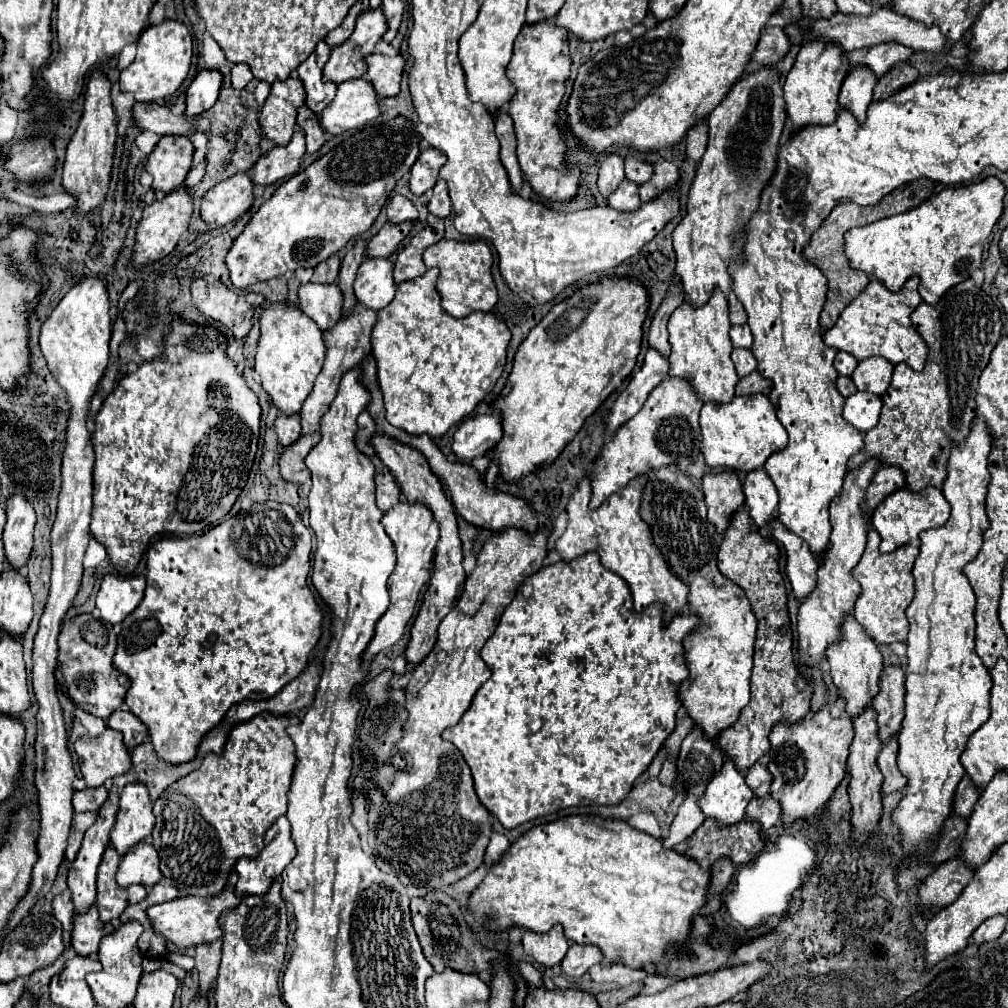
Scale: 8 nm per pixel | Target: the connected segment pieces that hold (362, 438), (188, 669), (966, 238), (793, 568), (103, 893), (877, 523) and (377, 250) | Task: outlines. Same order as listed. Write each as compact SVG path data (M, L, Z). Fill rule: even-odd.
M362 411L362 413L358 415L358 431L356 431L354 443L356 443L358 451L362 451L362 453L368 455L368 457L374 457L374 449L368 445L370 437L374 435L374 431L376 431L374 421L370 419L370 415L368 415L366 411Z
M264 501L264 503L254 503L248 513L228 517L226 521L212 527L210 531L200 535L192 534L190 537L162 537L150 547L146 561L146 569L148 569L146 595L142 603L130 613L130 617L122 621L122 631L118 635L118 647L114 655L114 667L130 677L132 685L126 693L124 703L128 705L130 713L134 713L148 727L150 743L154 745L154 753L158 755L158 759L170 765L182 765L192 761L198 755L198 745L204 739L204 735L224 719L226 711L232 705L238 705L244 699L252 699L252 701L270 699L306 669L308 655L320 639L320 625L324 619L322 607L316 603L312 591L306 585L310 573L310 543L312 543L310 531L304 527L300 515L290 505Z
M988 177L970 185L946 187L912 211L850 229L844 235L848 265L878 279L894 293L910 277L918 275L922 299L928 305L936 305L950 287L966 281L982 265L982 241L992 233L1002 215L1004 193L1002 181Z
M776 519L770 521L774 527L772 537L780 541L786 549L786 575L792 585L792 593L798 601L804 601L816 587L816 569L818 561L814 555L810 555L810 549L806 547L806 541L802 541L798 535L792 535L778 523Z
M106 847L102 863L98 867L98 895L96 895L96 907L100 913L100 919L104 923L118 919L120 913L130 905L145 899L146 888L142 885L120 887L116 883L116 871L120 865L120 855L114 851L114 847Z
M926 487L918 493L912 493L910 489L898 489L890 497L886 497L872 513L872 525L882 537L880 551L882 553L892 553L894 549L918 539L918 535L926 529L940 527L946 523L950 517L950 505L944 499L942 491L936 487Z
M386 223L382 229L380 229L380 233L378 235L374 235L370 241L368 241L368 245L366 245L366 255L364 257L376 257L376 259L386 259L386 257L390 257L396 249L398 249L398 245L400 245L400 241L412 231L412 227L414 225L410 225L410 223L402 223L402 225L394 225L394 223Z

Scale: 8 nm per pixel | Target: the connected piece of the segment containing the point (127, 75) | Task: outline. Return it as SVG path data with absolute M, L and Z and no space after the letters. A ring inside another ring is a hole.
M164 21L146 29L138 39L136 59L120 73L120 91L132 93L140 103L152 103L172 95L188 75L192 61L192 35L180 21Z

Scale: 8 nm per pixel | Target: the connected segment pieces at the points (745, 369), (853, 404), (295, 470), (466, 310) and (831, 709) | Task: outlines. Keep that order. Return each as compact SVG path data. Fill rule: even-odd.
M734 349L732 351L732 361L736 365L738 377L746 377L748 373L752 373L756 369L756 359L754 359L750 349Z
M858 391L846 399L842 417L846 423L850 423L858 431L866 433L878 423L880 409L882 409L882 399L878 395Z
M306 435L300 437L298 443L292 443L290 447L284 449L280 455L280 475L290 481L290 483L308 483L310 481L310 471L304 465L304 457L310 453L310 449L320 441L320 435Z
M440 239L424 251L424 263L428 267L438 267L440 277L436 289L442 295L442 307L452 317L468 317L474 311L490 311L496 305L496 285L490 273L492 253L490 247L480 239L447 240Z
M842 699L824 705L820 711L794 725L778 723L772 729L768 753L768 771L772 773L770 797L774 797L782 807L782 827L790 827L798 819L812 817L828 803L834 789L846 775L848 749L854 737L852 729L852 717L846 713Z

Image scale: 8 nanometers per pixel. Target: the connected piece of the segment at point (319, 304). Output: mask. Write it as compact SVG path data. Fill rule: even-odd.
M306 283L298 291L298 309L306 313L320 331L328 331L340 317L342 311L342 293L336 283L332 285L318 285Z

